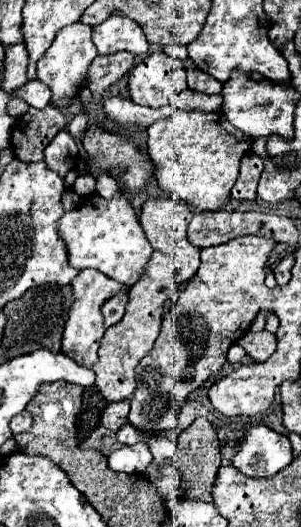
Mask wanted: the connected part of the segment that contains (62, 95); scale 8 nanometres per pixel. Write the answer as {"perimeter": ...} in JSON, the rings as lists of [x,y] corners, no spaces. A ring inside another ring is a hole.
{"perimeter":[[[80,21],[62,27],[58,31],[56,39],[52,41],[52,45],[40,57],[40,61],[38,61],[38,79],[44,85],[48,85],[48,89],[52,91],[50,105],[54,105],[54,107],[66,107],[78,95],[82,83],[88,79],[90,63],[98,55],[96,47],[94,47],[94,43],[90,39],[90,31],[92,31],[92,27],[86,25],[86,23],[80,23]]]}

